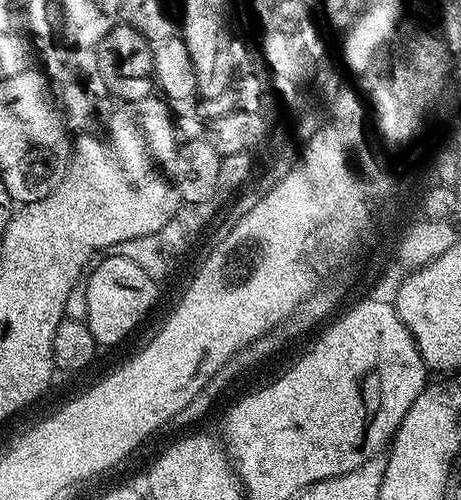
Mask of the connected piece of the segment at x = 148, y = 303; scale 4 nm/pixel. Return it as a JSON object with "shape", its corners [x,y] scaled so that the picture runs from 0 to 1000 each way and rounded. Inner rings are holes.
{"shape":[[[284,516],[213,518],[208,528],[191,546],[193,560],[189,552],[182,562],[184,640],[213,690],[254,688],[330,620],[345,568],[310,540],[302,540]]]}

